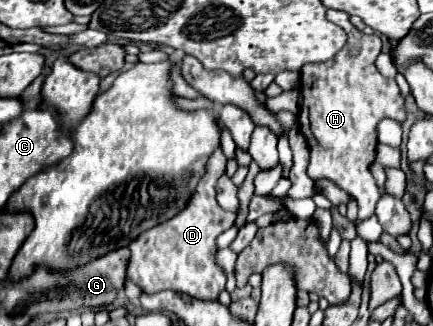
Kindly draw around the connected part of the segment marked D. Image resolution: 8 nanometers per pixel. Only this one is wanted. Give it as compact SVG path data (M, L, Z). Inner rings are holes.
M218 148L210 156L206 174L200 180L188 206L172 220L142 232L136 240L130 242L128 248L132 256L128 264L128 278L140 286L142 292L154 294L162 290L174 290L198 300L218 300L218 294L226 284L226 272L216 264L216 238L236 220L234 212L222 210L216 202L216 184L224 172L226 158L222 154L222 148Z

